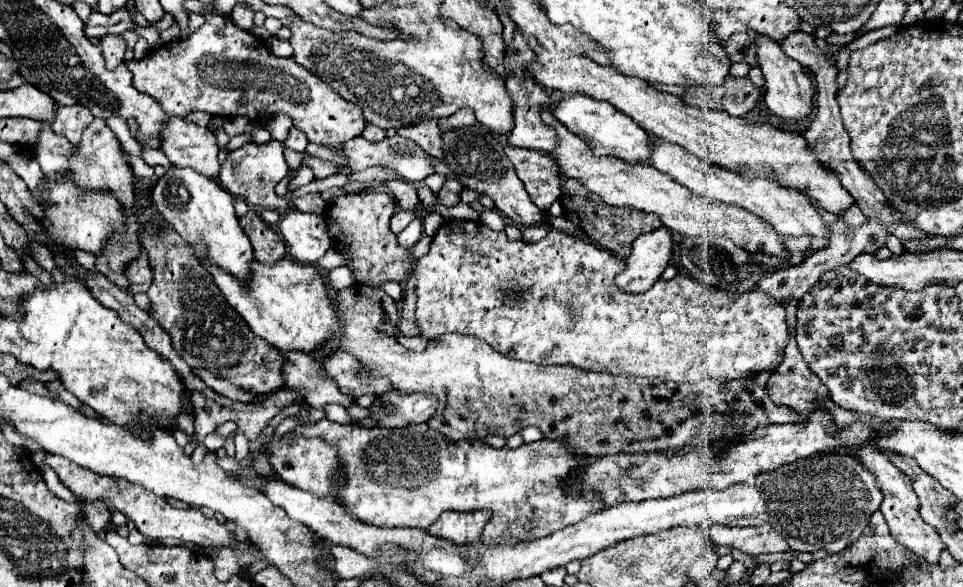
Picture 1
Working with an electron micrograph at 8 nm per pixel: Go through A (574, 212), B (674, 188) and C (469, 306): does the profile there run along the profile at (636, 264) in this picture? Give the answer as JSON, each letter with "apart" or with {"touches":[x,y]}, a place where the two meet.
{"A":{"touches":[638,236]},"B":{"touches":[669,229]},"C":{"touches":[624,290]}}

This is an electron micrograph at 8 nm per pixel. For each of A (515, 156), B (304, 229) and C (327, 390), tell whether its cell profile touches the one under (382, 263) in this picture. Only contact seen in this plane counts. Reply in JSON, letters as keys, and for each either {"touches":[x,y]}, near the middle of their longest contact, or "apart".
{"A":"apart","B":{"touches":[326,230]},"C":"apart"}

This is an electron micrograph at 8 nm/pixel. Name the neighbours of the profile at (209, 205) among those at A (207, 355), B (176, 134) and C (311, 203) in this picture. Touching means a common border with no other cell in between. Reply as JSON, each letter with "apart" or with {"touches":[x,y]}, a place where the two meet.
{"A":{"touches":[180,235]},"B":{"touches":[195,170]},"C":"apart"}

